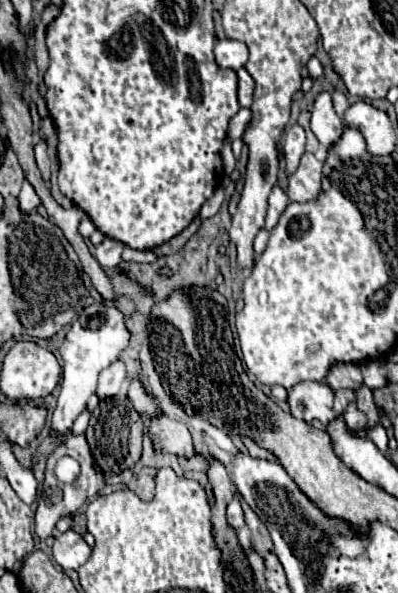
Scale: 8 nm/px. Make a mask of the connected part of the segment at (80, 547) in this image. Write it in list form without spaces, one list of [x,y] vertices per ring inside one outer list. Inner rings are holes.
[[[75,530],[63,532],[53,544],[53,558],[63,570],[77,570],[91,556],[91,546]]]

